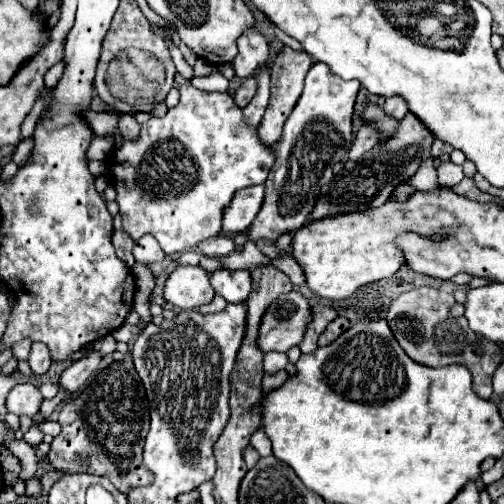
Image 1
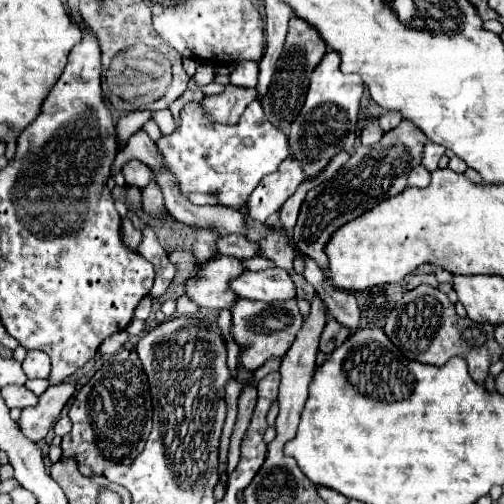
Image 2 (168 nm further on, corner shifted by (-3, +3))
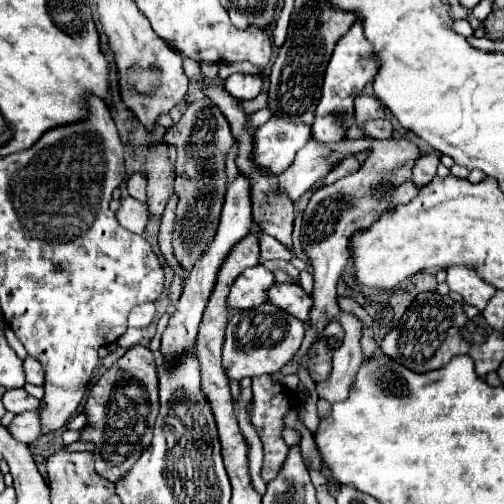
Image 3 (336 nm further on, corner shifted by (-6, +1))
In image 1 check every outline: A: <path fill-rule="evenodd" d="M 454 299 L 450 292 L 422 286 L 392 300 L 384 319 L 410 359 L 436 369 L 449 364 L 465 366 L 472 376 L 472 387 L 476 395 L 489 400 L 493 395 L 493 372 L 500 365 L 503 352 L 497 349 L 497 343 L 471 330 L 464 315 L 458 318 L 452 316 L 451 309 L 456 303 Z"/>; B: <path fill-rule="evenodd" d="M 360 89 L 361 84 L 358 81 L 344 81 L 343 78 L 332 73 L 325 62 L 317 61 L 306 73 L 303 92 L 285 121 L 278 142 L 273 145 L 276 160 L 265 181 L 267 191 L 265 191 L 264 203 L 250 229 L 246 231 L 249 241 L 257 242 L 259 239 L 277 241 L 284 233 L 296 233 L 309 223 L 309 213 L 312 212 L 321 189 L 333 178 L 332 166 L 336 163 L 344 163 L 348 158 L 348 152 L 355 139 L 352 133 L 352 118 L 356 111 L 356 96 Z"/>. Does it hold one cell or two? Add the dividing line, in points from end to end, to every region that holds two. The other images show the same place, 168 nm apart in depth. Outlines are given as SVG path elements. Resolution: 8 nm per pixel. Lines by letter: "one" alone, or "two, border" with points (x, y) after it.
A: one
B: one

